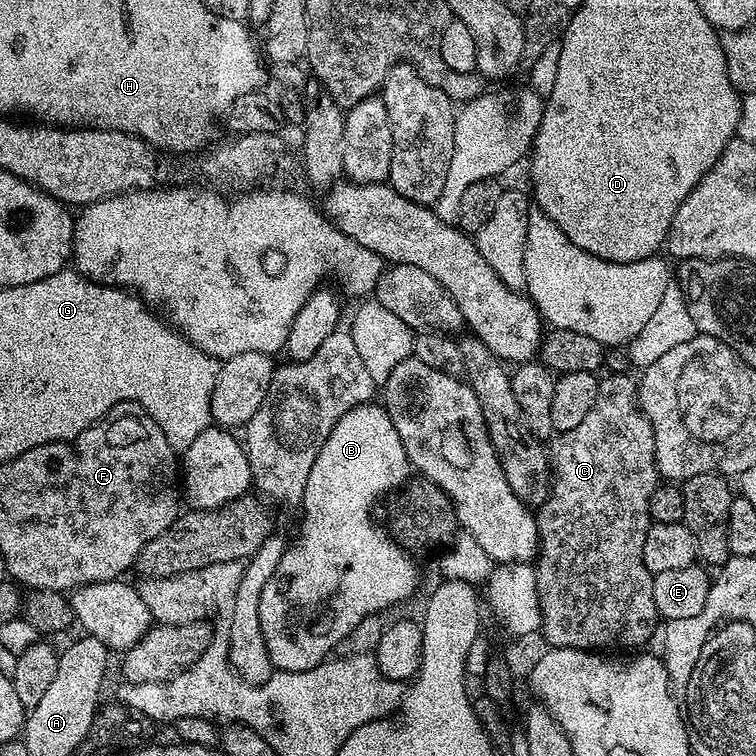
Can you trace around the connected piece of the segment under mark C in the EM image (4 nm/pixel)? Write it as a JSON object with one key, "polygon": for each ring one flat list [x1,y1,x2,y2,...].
{"polygon":[[608,376,600,380,598,398,594,398,594,406,586,413,586,418,578,422,574,430,559,433,550,444,550,468,554,479,550,484,550,499,539,509,538,523,540,525,540,551,537,555,536,589,539,592,541,635,545,636,549,647,591,650,616,650,612,648,643,647,660,622,657,606,654,603,654,575,644,564,643,552,646,534,650,527,650,498,661,483,662,477,656,469,656,451,654,450,654,430,640,408,638,399,638,384,628,376]]}

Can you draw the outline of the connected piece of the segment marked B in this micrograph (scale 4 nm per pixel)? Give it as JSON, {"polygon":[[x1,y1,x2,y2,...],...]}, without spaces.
{"polygon":[[369,402,360,404,354,410,350,410,338,418,334,430,330,430,330,438,318,450,318,458,314,458,314,466,310,466,310,478,306,478,304,487,304,525,300,528,300,537,285,547,282,558,278,562,278,570,266,582,266,590,262,590,262,602,258,602,258,622,262,626,262,638,266,638,266,650,270,650,273,669,281,672,301,672,310,670,314,666,323,664,337,651,339,644,355,629,364,618,374,614,384,614,387,608,400,604,416,588,416,564,411,560,409,553,390,535,389,529,384,528,376,521,376,507,383,496,391,497,397,490,403,489,409,479,410,465,406,446,402,446,402,438,398,438,398,430,394,430,394,422,390,422,390,414,384,409,383,403]]}

